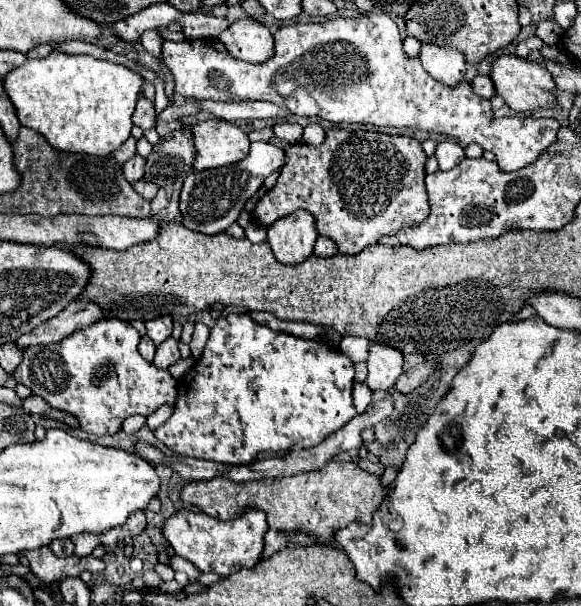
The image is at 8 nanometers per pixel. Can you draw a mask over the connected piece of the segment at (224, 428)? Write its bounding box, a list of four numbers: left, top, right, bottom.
[154,313,356,465]

